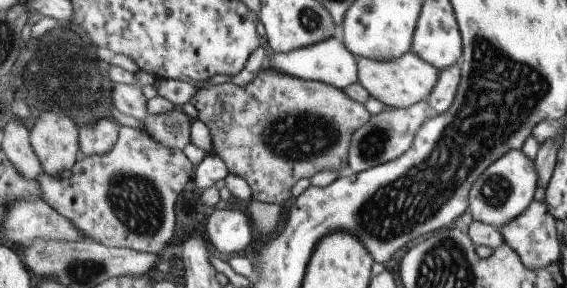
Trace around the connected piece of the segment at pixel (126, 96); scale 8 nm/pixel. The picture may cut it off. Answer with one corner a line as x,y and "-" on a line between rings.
113,82
110,87
112,105
123,115
130,115
142,121
145,119
146,99
141,94
141,88
138,84

